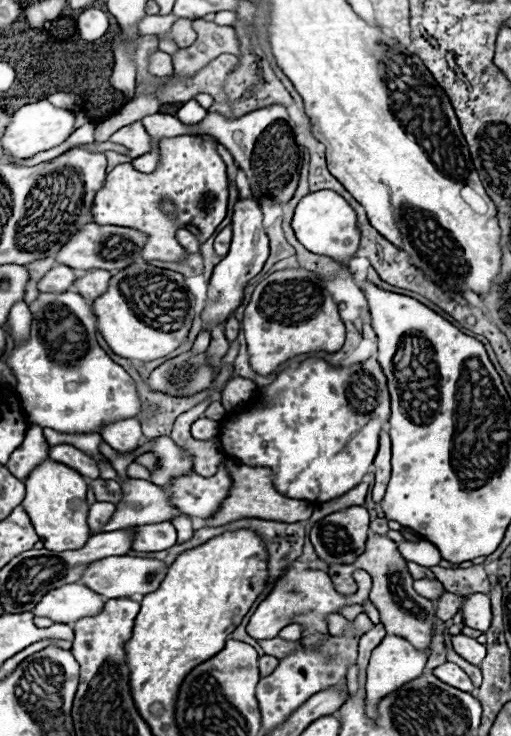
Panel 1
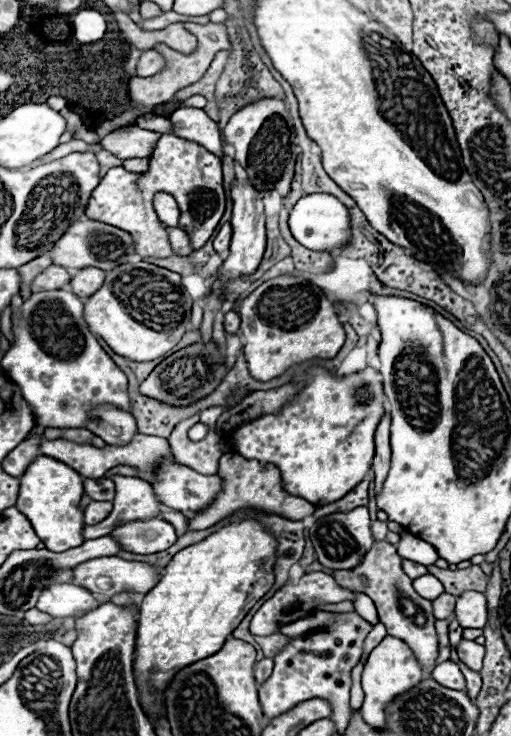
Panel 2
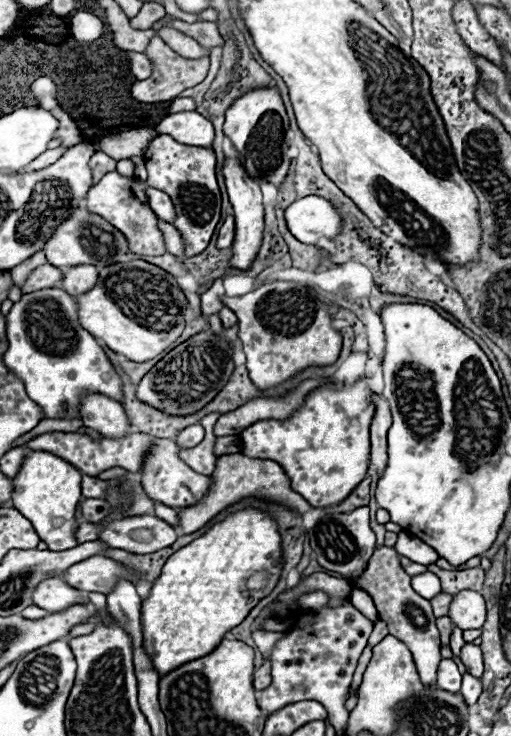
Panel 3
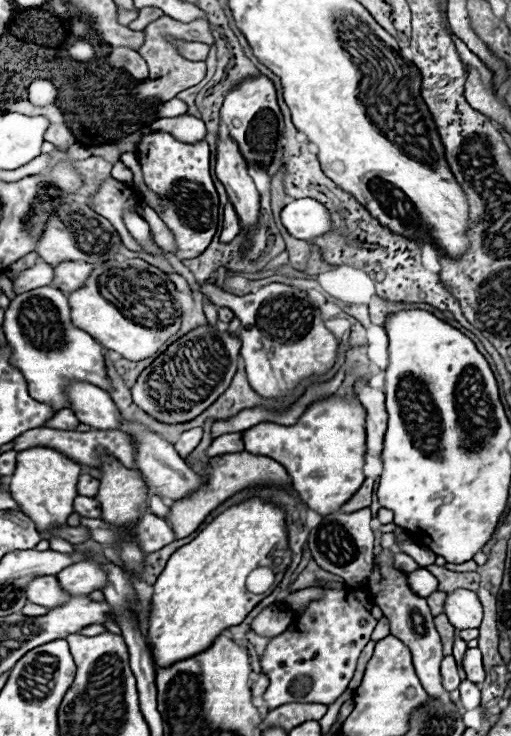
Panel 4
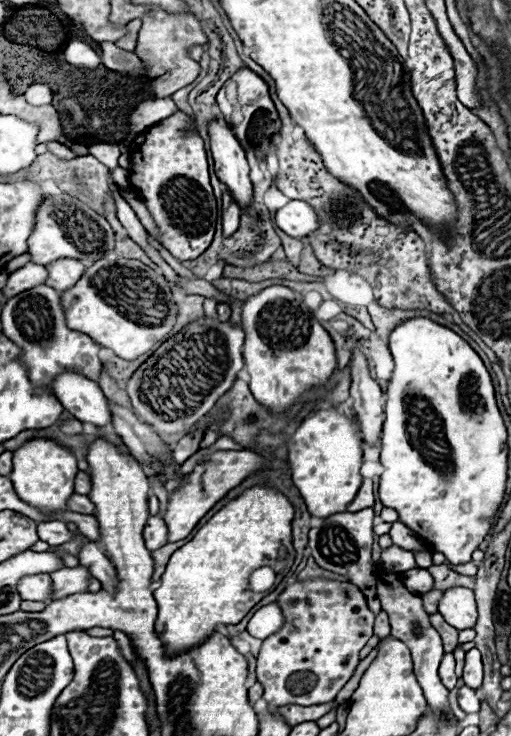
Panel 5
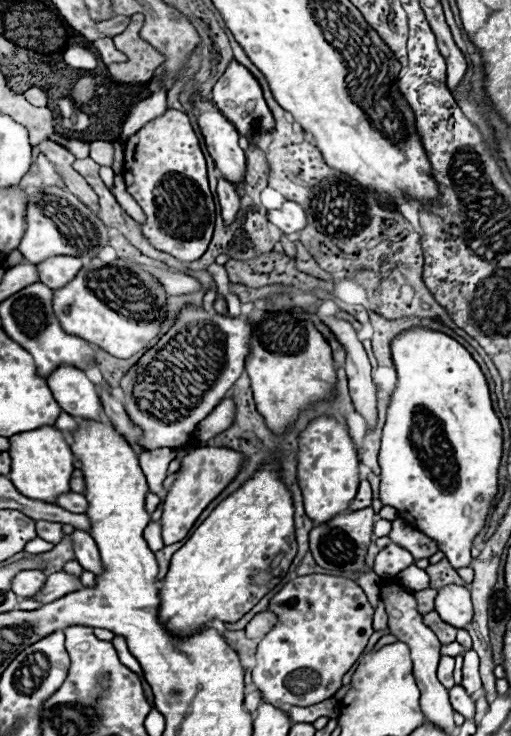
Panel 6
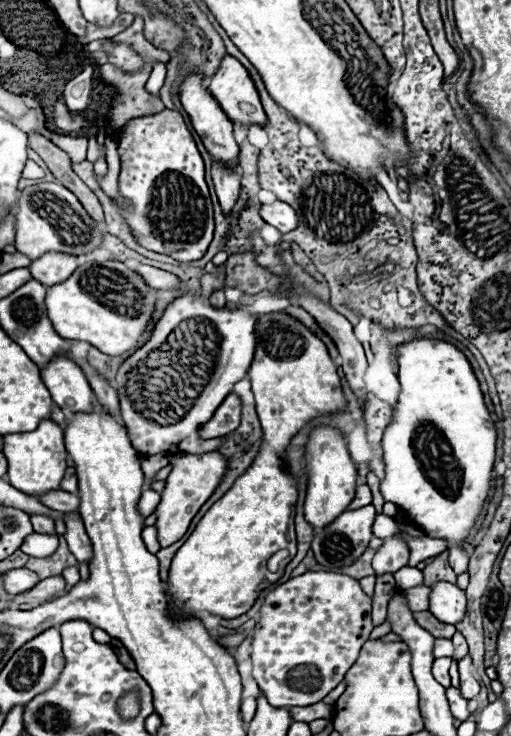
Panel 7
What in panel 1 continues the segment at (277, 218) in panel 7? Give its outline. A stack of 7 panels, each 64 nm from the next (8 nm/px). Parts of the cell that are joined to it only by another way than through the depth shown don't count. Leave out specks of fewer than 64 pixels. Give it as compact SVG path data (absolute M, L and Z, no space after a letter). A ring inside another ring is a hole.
M332 190L310 192L308 196L304 196L296 206L296 212L292 218L292 228L294 228L298 242L306 250L310 250L314 254L330 256L338 262L342 262L344 258L350 258L358 248L360 232L356 228L356 214L350 208L350 204Z

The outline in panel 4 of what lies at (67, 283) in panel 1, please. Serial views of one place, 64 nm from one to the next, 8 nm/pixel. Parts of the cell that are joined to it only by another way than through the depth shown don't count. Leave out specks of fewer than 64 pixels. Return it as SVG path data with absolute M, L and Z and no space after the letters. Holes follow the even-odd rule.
M36 262L32 268L26 268L12 280L14 294L22 294L22 292L34 290L40 286L48 286L52 282L52 276L54 276L52 266L48 266L44 262Z

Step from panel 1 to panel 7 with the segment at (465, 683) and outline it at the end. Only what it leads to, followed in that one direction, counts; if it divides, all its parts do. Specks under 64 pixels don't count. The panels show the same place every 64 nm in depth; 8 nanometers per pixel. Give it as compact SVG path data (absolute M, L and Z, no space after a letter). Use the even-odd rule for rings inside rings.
M436 658L432 664L432 676L436 678L436 682L440 682L444 688L450 686L450 676L448 676L448 668L452 664L452 658Z

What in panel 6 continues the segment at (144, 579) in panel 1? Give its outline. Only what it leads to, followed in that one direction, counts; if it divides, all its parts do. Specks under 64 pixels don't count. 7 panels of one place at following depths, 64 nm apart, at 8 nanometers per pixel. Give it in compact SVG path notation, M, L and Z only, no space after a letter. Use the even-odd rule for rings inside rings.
M54 572L54 574L50 574L46 578L44 586L40 588L38 594L32 596L32 600L42 602L42 604L48 604L48 602L58 600L60 596L64 596L68 592L74 592L76 588L82 588L80 578L74 578L74 576L66 574L66 572Z

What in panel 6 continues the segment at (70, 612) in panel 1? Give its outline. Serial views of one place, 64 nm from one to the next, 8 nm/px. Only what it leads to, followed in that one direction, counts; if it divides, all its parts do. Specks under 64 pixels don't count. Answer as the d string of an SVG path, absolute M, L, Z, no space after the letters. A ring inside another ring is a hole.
M24 570L18 572L12 578L12 592L16 592L16 596L20 598L30 598L34 594L38 594L38 590L44 586L46 576L40 570Z

